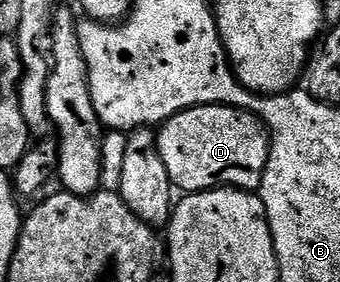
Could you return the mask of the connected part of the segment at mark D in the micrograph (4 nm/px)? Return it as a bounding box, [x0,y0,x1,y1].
[157,102,269,193]

